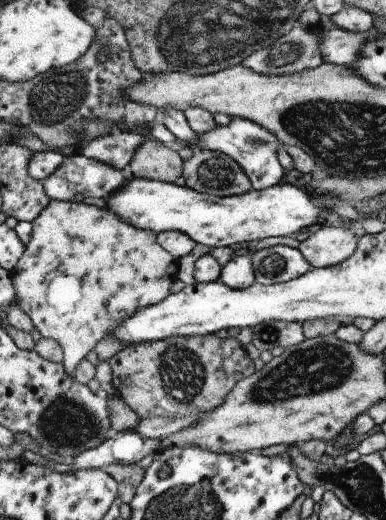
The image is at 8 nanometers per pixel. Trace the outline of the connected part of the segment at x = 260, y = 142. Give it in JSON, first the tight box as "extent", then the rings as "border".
{"extent":[181,117,285,190],"border":[[[234,117],[230,124],[218,124],[212,130],[201,134],[195,143],[184,144],[182,142],[181,147],[183,146],[189,147],[192,152],[202,149],[231,156],[247,172],[253,182],[253,188],[256,190],[269,189],[283,182],[285,168],[282,166],[279,156],[282,148],[281,140],[276,134],[253,120]]]}

